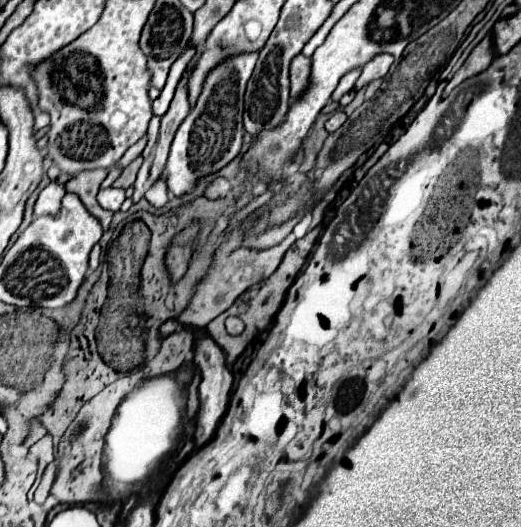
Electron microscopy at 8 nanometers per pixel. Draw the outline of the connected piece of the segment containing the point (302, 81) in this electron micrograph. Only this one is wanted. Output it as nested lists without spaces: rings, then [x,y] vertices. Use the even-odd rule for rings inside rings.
[[[299,54],[291,62],[291,100],[297,100],[303,90],[309,86],[309,76],[311,76],[311,60]]]

